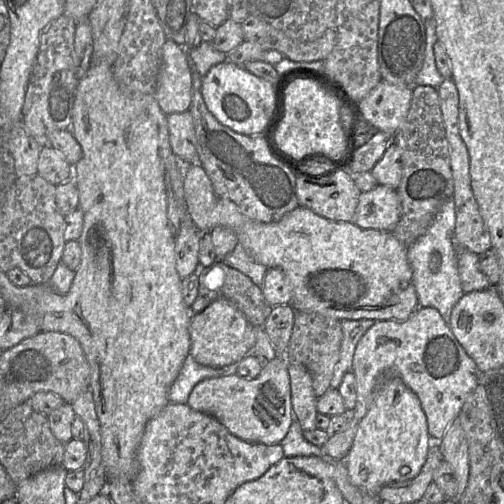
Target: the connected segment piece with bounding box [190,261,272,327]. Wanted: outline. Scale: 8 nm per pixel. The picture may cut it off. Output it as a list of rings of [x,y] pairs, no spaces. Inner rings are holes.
[[[216,261],[208,267],[200,267],[198,278],[199,291],[190,308],[192,314],[200,313],[214,300],[224,298],[230,301],[252,326],[263,327],[272,307],[266,302],[261,287],[254,284],[248,276],[235,268],[225,265],[222,261]]]

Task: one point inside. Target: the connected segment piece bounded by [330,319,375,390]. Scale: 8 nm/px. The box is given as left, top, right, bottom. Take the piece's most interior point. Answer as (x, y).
(353, 330)

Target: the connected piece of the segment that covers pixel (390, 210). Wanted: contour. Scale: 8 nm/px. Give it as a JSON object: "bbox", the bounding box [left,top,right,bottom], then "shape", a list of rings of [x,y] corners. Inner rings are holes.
{"bbox":[352,184,400,232],"shape":[[[378,184],[368,192],[361,192],[352,222],[363,229],[391,232],[400,213],[396,189]]]}

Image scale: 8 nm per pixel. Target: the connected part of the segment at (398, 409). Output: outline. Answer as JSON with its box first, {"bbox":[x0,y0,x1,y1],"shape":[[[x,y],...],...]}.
{"bbox":[344,376,433,496],"shape":[[[390,376],[380,384],[367,413],[357,426],[344,460],[349,481],[365,493],[378,496],[383,486],[417,476],[433,442],[419,398],[399,377]]]}

